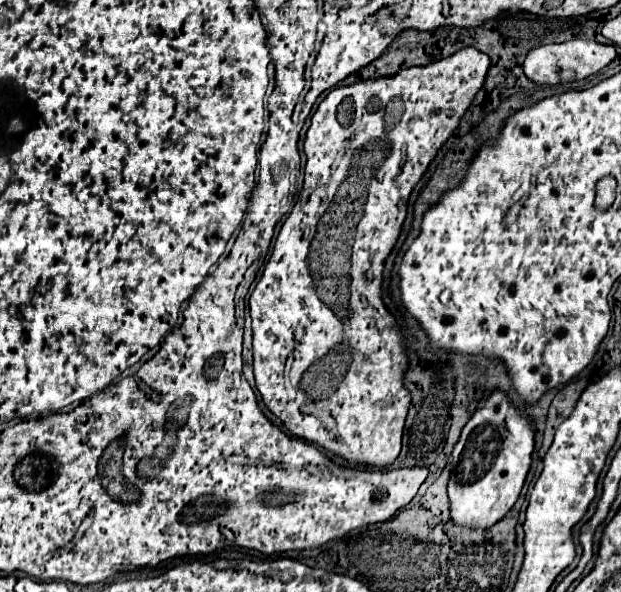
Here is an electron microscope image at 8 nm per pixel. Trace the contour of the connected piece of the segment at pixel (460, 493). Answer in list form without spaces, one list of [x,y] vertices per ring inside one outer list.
[[[495,390],[473,412],[453,450],[453,472],[449,480],[451,518],[457,526],[491,528],[517,502],[535,448],[533,420],[519,412],[509,398]]]

